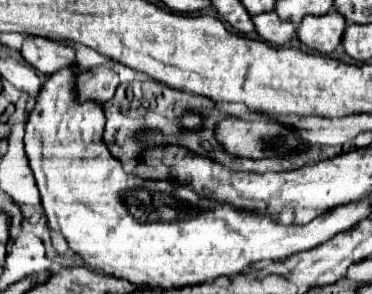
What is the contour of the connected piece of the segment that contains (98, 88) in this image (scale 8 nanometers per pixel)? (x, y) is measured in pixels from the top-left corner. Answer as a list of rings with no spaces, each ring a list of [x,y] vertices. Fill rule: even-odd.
[[[90,67],[84,73],[76,75],[76,87],[74,93],[78,97],[78,103],[82,101],[98,101],[106,103],[112,99],[116,87],[118,87],[118,75],[110,67]]]

